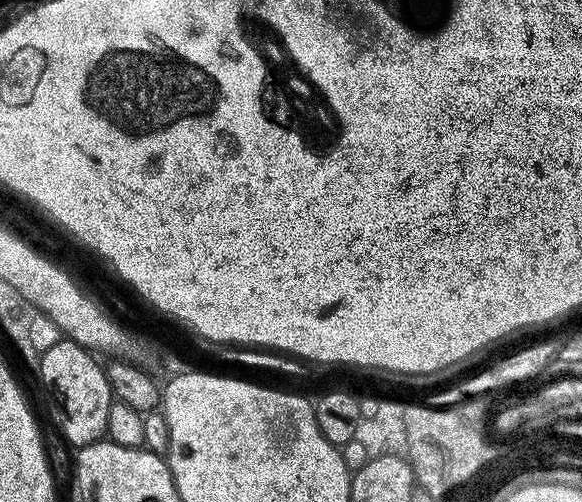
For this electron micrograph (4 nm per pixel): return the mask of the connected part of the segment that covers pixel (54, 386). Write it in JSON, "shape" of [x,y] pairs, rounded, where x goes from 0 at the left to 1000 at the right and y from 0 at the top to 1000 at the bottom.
{"shape":[[[117,671],[105,673],[98,687],[67,707],[70,755],[98,801],[98,819],[105,825],[105,859],[113,878],[127,882],[132,894],[168,880],[180,867],[184,823],[191,823],[191,807],[198,801],[179,729],[158,713],[165,715],[148,693]]]}

